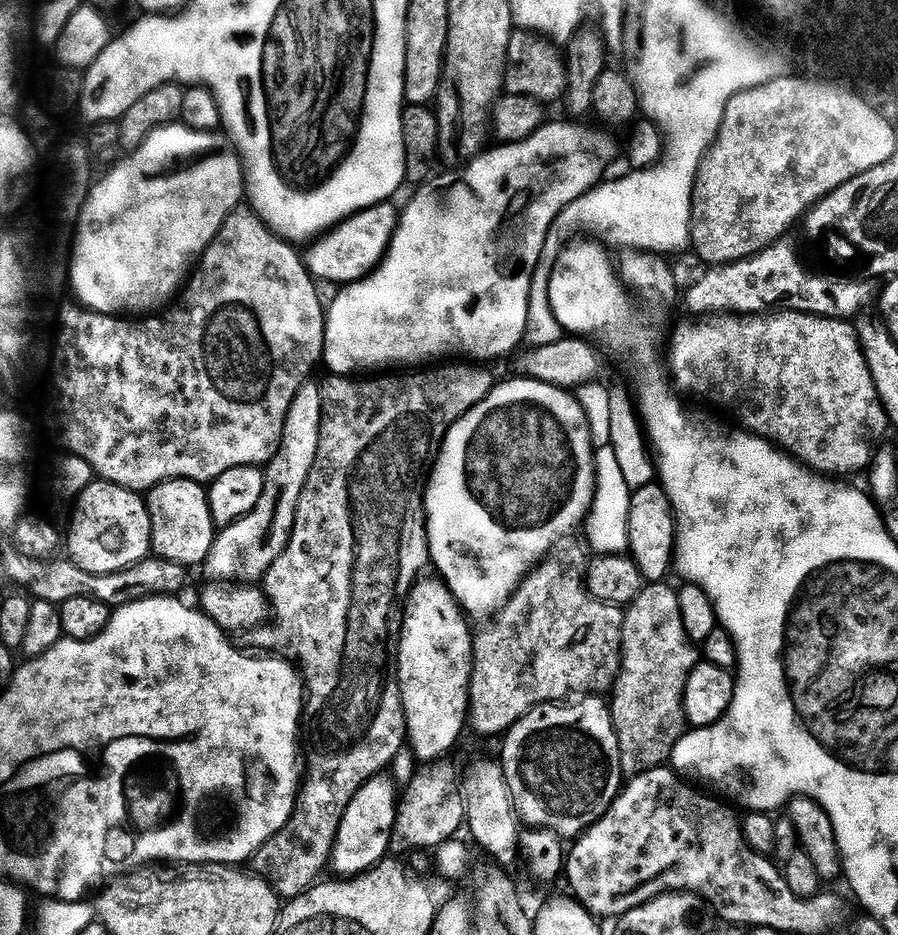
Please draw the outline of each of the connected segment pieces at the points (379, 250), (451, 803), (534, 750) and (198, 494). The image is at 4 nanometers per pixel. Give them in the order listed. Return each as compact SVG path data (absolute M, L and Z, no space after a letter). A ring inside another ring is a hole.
M385 202L375 204L373 208L365 208L355 216L349 216L331 234L317 239L311 245L312 253L306 256L306 263L313 277L320 282L336 280L340 276L340 268L344 272L360 272L356 274L375 272L387 256L388 249L392 247L400 222L401 213L398 208L396 212L394 205L395 203ZM340 260L344 261L340 264Z
M441 758L423 765L405 787L397 805L390 852L396 856L414 848L435 849L451 841L465 823L464 797L453 764Z
M596 694L585 695L583 700L584 705L581 708L564 708L568 706L561 706L556 702L538 704L534 710L522 717L518 725L525 740L522 749L524 759L520 763L519 771L522 784L548 807L548 812L540 816L540 824L561 838L576 838L587 832L592 824L597 824L604 817L606 810L610 810L610 806L622 791L621 753L615 747L608 748L607 739L600 739L597 735L588 734L581 729L585 723L599 724L604 728L611 727L613 723L609 705L600 704L601 697Z
M164 480L150 489L146 503L152 519L152 539L158 552L160 548L159 555L176 564L203 565L218 535L218 525L212 519L205 485L196 480Z

